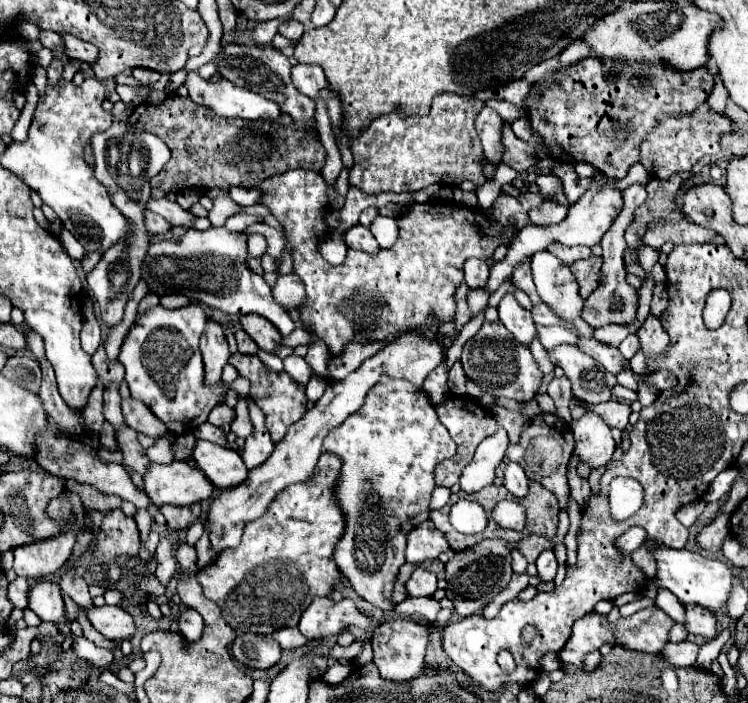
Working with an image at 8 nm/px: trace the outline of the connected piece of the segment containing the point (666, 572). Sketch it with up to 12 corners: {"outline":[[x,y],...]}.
{"outline":[[660,546],[658,584],[682,604],[718,612],[730,564]]}

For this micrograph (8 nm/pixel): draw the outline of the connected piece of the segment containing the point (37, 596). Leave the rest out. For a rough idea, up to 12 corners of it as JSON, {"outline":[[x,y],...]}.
{"outline":[[38,580],[28,590],[28,606],[44,622],[72,636],[60,586]]}

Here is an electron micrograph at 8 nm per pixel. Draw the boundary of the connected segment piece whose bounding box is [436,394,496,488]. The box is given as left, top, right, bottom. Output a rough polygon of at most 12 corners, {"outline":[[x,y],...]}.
{"outline":[[472,396],[436,406],[458,454],[436,466],[436,484],[450,488],[496,420]]}

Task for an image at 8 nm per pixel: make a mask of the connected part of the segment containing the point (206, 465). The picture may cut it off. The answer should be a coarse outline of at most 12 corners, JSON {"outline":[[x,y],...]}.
{"outline":[[196,438],[192,456],[208,480],[232,488],[248,470],[236,450]]}

